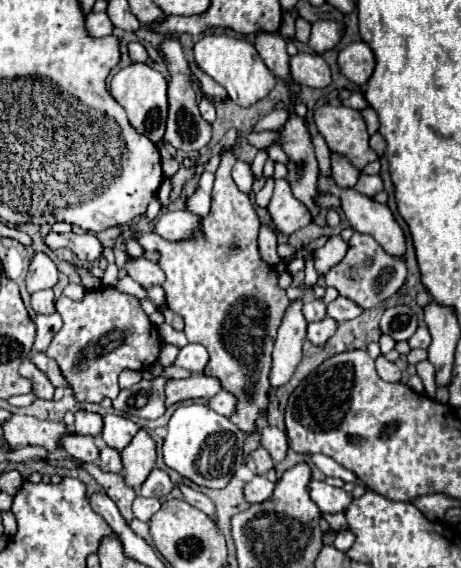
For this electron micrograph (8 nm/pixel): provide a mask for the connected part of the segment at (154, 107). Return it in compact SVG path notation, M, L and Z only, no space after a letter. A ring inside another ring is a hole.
M130 64L120 72L116 72L110 82L110 96L126 110L130 124L140 134L146 134L154 144L160 144L166 132L166 116L168 116L166 88L168 88L166 78L148 64Z

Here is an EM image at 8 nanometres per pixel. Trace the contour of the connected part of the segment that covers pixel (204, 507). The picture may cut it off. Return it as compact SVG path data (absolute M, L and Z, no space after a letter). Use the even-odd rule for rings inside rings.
M180 486L180 490L182 490L184 500L186 500L188 504L200 508L200 510L202 510L204 514L208 514L214 522L218 522L218 520L216 520L216 504L214 504L206 494L202 494L202 492L198 492L198 490L192 490L192 488L188 488L188 486Z

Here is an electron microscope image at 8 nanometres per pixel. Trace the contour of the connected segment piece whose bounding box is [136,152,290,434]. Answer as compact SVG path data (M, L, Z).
M232 152L222 156L220 168L216 170L214 190L212 190L212 210L206 218L202 218L204 238L196 240L182 240L182 242L168 242L158 234L136 234L140 236L140 244L150 252L160 252L160 268L166 274L166 282L162 284L166 292L166 304L172 312L180 314L186 322L184 334L188 342L202 344L210 360L204 368L206 376L214 376L220 380L222 388L236 398L236 412L230 420L246 434L258 430L256 420L266 416L268 412L268 390L270 390L270 370L272 370L272 346L276 338L276 330L284 316L284 308L290 304L284 290L278 288L278 278L272 266L268 266L258 254L258 226L260 220L254 212L254 206L248 200L248 194L236 188L230 170L236 162Z

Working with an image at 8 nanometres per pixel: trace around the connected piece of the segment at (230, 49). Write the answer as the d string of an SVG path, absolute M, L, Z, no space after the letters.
M208 34L200 42L196 42L194 60L202 72L206 72L210 78L226 88L230 100L234 100L238 106L252 106L274 88L272 72L266 68L256 48L248 40L232 38L226 34Z

